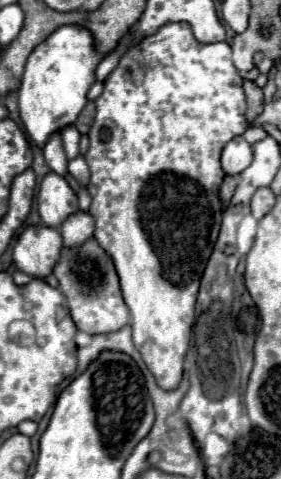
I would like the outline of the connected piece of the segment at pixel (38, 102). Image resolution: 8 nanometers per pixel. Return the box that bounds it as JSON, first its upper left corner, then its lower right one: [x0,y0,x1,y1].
[17,26,103,148]

